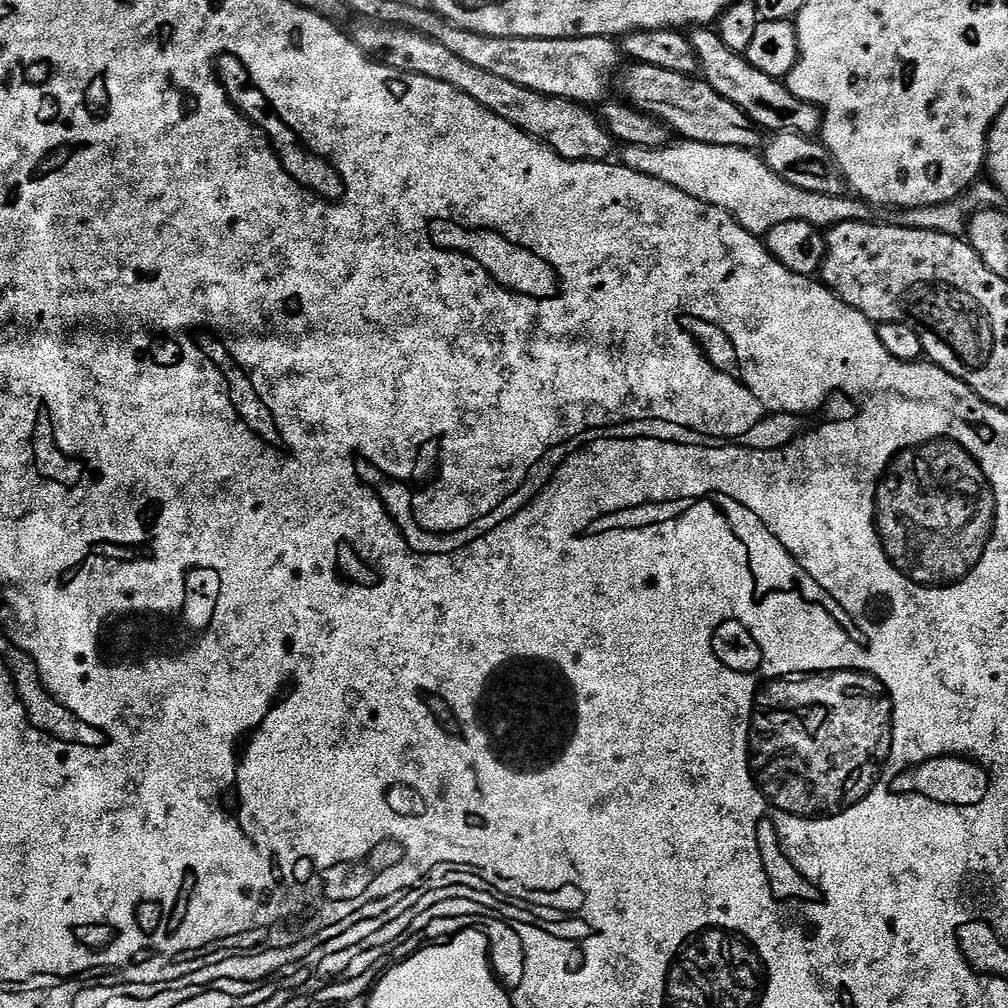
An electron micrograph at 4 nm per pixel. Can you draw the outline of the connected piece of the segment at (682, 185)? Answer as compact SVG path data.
M686 139L676 143L680 144L669 142L662 148L627 145L623 149L622 163L630 170L638 170L638 174L658 178L682 190L682 194L690 194L690 198L698 198L710 206L726 210L747 232L753 232L758 237L763 237L782 222L810 222L818 229L827 230L835 224L855 220L960 236L973 212L985 206L999 205L1002 200L999 188L988 182L980 182L969 188L960 199L951 200L948 204L925 208L878 208L852 194L814 194L810 190L790 186L786 178L778 178L778 174L770 170L763 155L746 148L714 146Z

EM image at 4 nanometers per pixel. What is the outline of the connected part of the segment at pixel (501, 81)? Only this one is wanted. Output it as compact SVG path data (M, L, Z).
M360 22L356 29L351 29L350 35L365 56L386 65L387 68L434 78L438 82L454 86L454 90L474 98L474 102L498 114L498 118L510 122L541 144L548 145L562 158L604 162L611 157L608 155L612 152L614 139L591 107L514 86L514 82L506 82L506 78L498 78L495 74L473 66L471 62L456 57L451 50L446 50L446 46L438 46L438 42L428 40L409 28Z

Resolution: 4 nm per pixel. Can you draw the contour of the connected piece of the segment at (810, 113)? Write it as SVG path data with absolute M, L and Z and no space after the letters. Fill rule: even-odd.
M696 26L691 29L690 39L694 46L694 54L700 63L699 75L726 102L734 102L738 110L747 114L756 127L769 133L797 132L803 136L815 137L822 128L822 113L814 104L799 100L790 94L784 80L770 78L770 74L762 74L741 53L730 50L726 42L720 37L719 31L712 26Z

